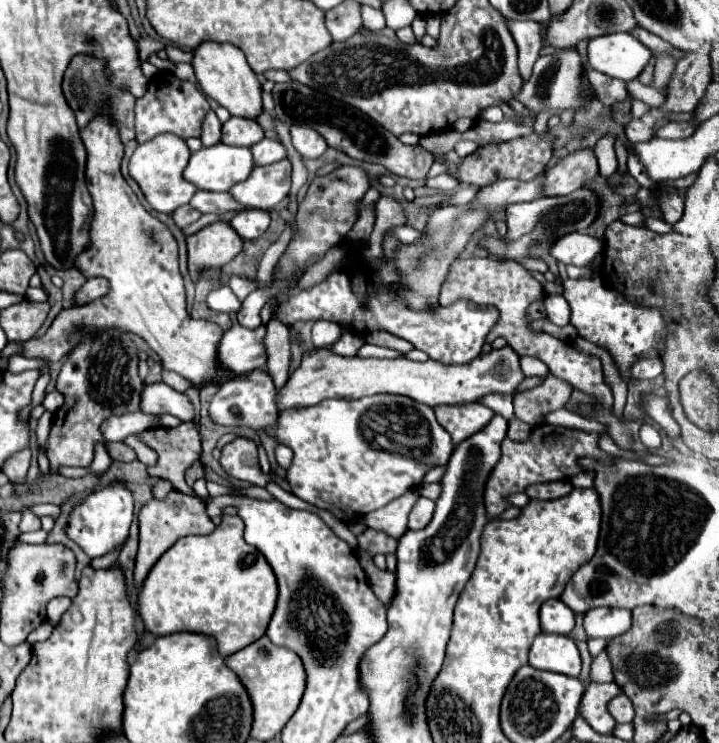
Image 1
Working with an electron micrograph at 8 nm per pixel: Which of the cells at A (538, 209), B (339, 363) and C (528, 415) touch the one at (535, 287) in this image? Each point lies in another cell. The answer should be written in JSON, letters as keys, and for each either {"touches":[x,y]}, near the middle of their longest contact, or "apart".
{"A":{"touches":[511,259]},"B":{"touches":[513,350]},"C":{"touches":[562,379]}}

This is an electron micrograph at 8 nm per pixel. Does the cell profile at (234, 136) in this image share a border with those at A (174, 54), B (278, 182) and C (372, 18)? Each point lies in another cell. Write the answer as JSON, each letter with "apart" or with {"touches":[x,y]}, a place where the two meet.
{"A":"apart","B":"apart","C":"apart"}

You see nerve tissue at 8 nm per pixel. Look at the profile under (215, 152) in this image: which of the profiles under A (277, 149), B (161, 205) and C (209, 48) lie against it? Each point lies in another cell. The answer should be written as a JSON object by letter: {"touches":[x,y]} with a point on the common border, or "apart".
{"A":{"touches":[252,157]},"B":{"touches":[184,175]},"C":"apart"}

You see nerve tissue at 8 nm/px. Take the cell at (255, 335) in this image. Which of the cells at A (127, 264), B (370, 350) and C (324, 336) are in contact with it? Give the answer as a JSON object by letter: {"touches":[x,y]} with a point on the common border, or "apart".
{"A":{"touches":[217,358]},"B":"apart","C":"apart"}

